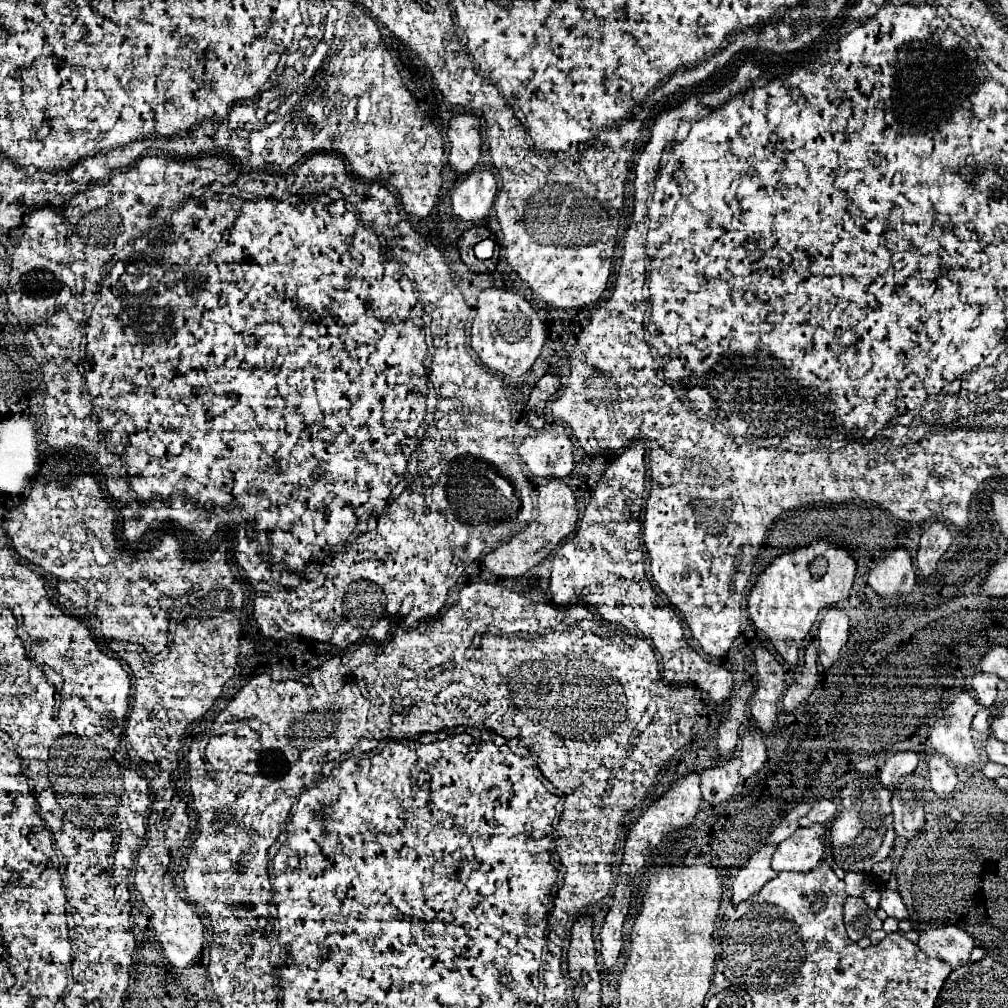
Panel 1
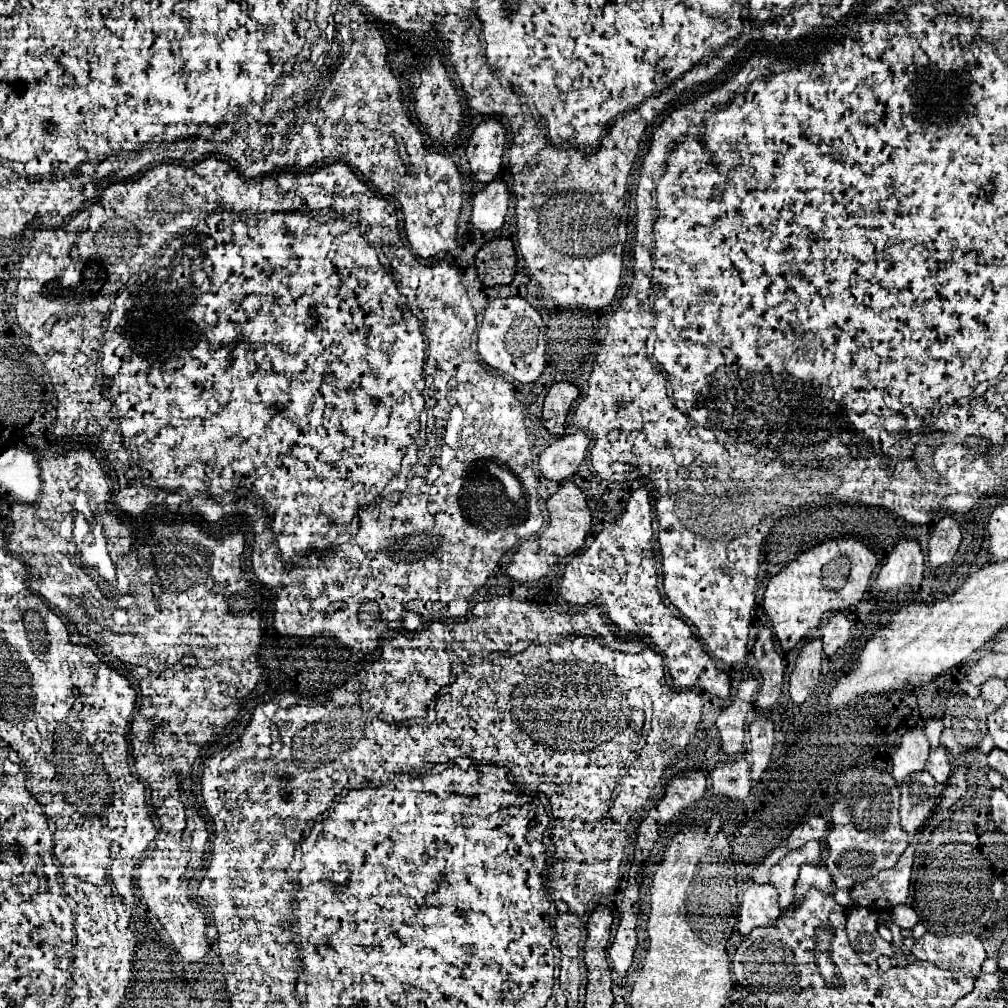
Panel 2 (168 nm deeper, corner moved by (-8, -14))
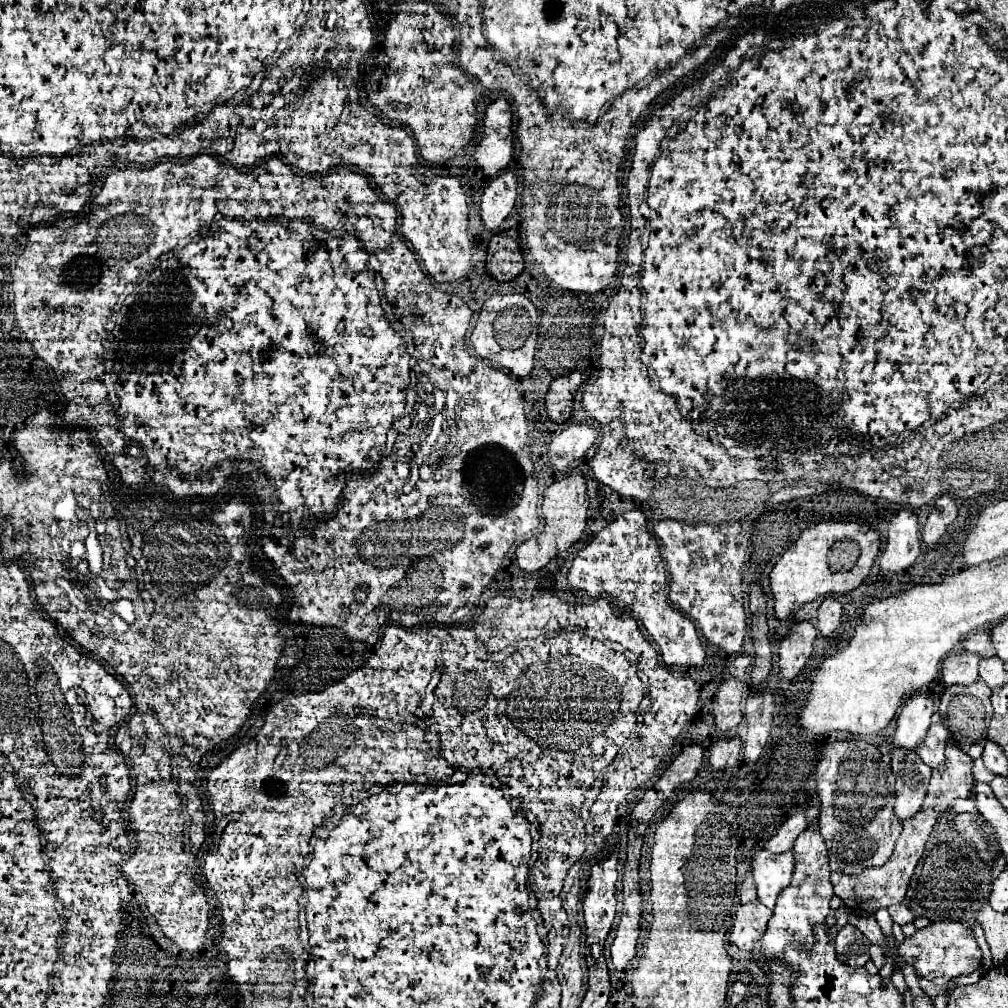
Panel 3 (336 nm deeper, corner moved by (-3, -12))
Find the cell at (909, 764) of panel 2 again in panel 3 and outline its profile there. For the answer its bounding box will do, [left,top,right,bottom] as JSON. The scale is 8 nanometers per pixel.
[895,694,933,750]

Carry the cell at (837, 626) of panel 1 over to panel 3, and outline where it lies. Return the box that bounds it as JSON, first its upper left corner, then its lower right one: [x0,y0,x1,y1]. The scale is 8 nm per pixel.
[817,598,841,636]

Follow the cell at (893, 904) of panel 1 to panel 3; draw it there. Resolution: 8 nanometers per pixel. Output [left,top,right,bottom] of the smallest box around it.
[887,904,915,924]

